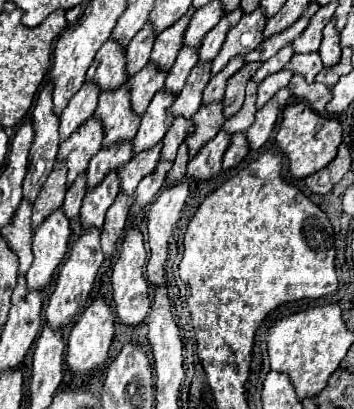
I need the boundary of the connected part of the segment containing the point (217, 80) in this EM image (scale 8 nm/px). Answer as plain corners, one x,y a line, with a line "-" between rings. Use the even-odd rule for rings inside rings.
234,56
234,60
230,60
218,74
214,74
208,86
204,88
204,102
220,102
224,98
226,80
242,66
244,66
244,56

